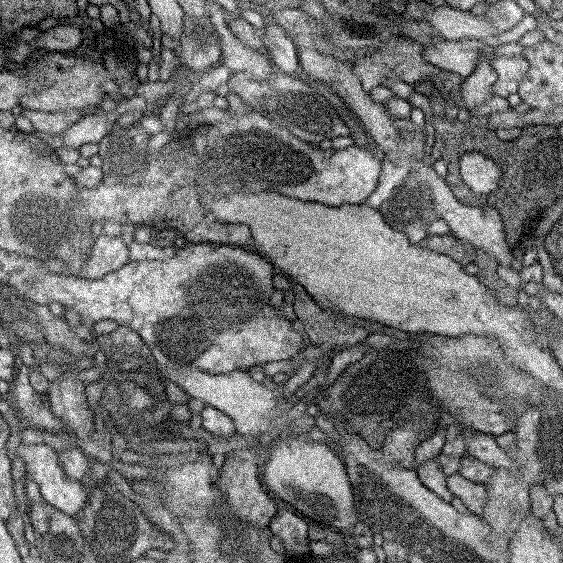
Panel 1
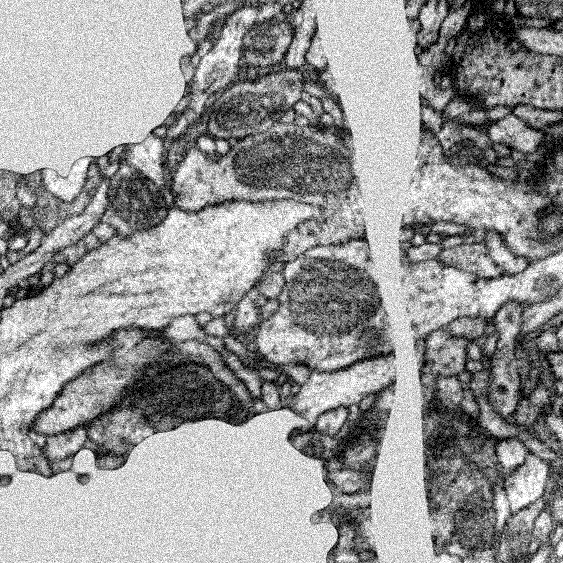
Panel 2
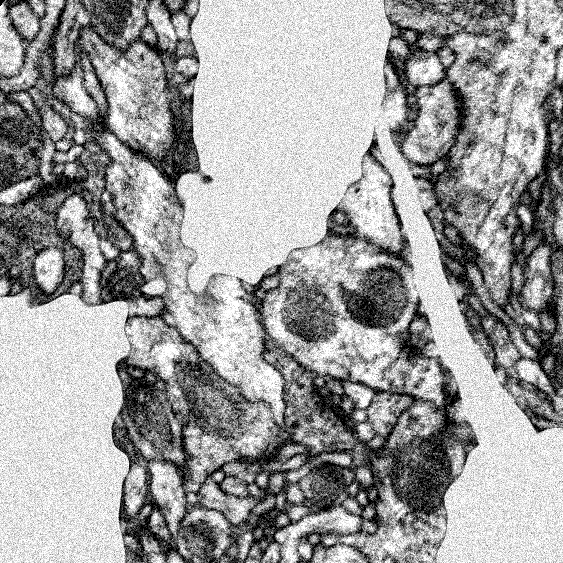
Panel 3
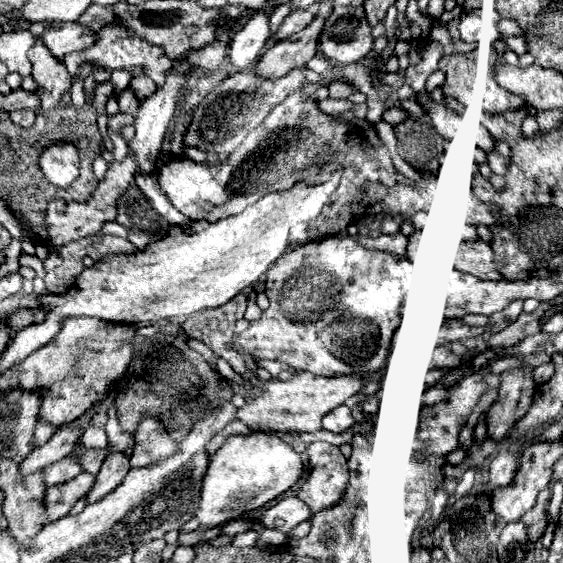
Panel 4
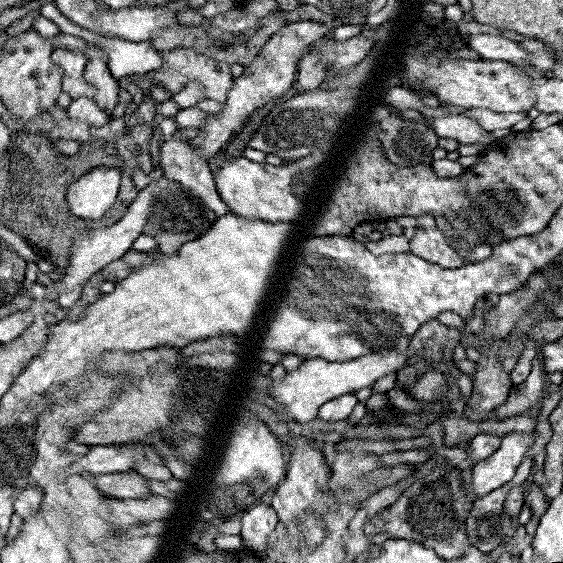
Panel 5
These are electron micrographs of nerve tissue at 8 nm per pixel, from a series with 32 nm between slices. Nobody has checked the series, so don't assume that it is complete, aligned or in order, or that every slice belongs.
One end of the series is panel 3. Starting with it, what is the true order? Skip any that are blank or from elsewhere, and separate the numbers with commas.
3, 4, 1, 5, 2

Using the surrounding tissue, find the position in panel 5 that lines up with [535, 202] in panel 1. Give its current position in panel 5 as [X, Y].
[32, 229]

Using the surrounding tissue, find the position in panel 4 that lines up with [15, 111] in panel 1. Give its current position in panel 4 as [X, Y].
[534, 111]

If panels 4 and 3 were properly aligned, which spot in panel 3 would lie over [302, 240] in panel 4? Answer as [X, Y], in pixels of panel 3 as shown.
[277, 351]

